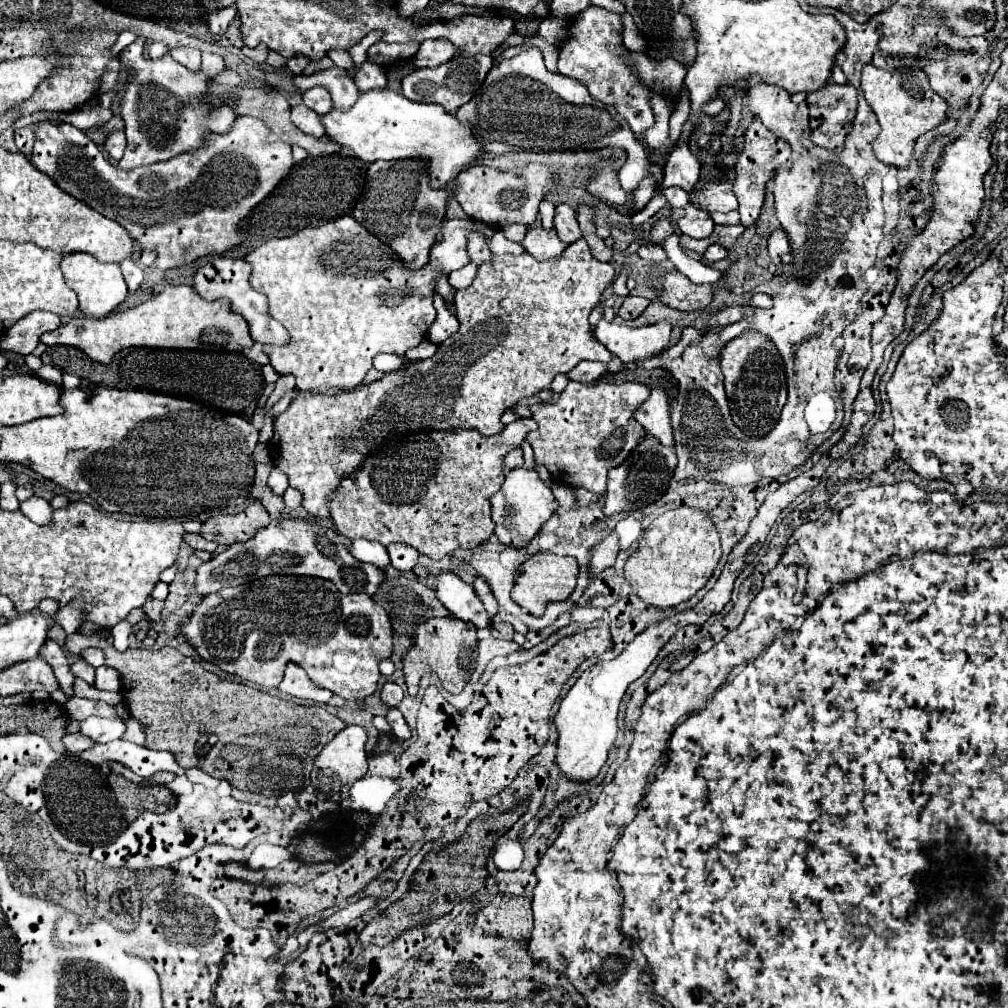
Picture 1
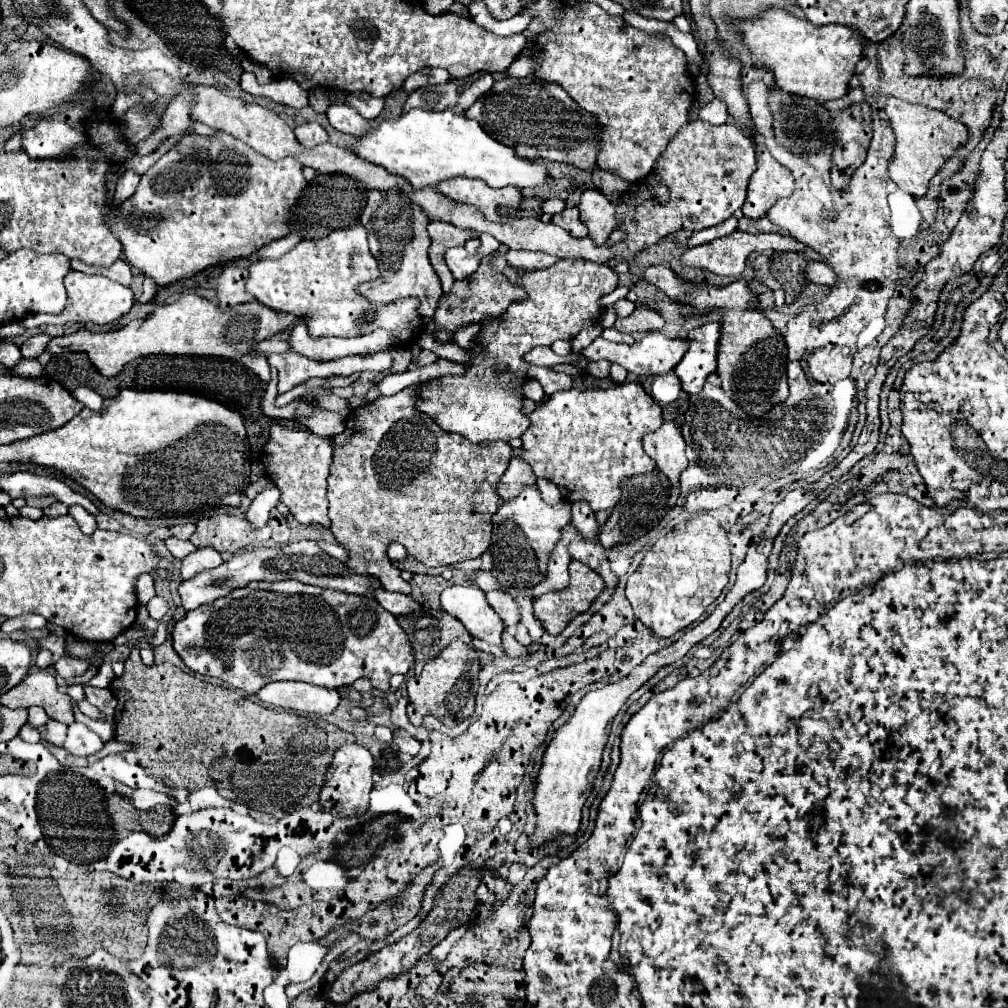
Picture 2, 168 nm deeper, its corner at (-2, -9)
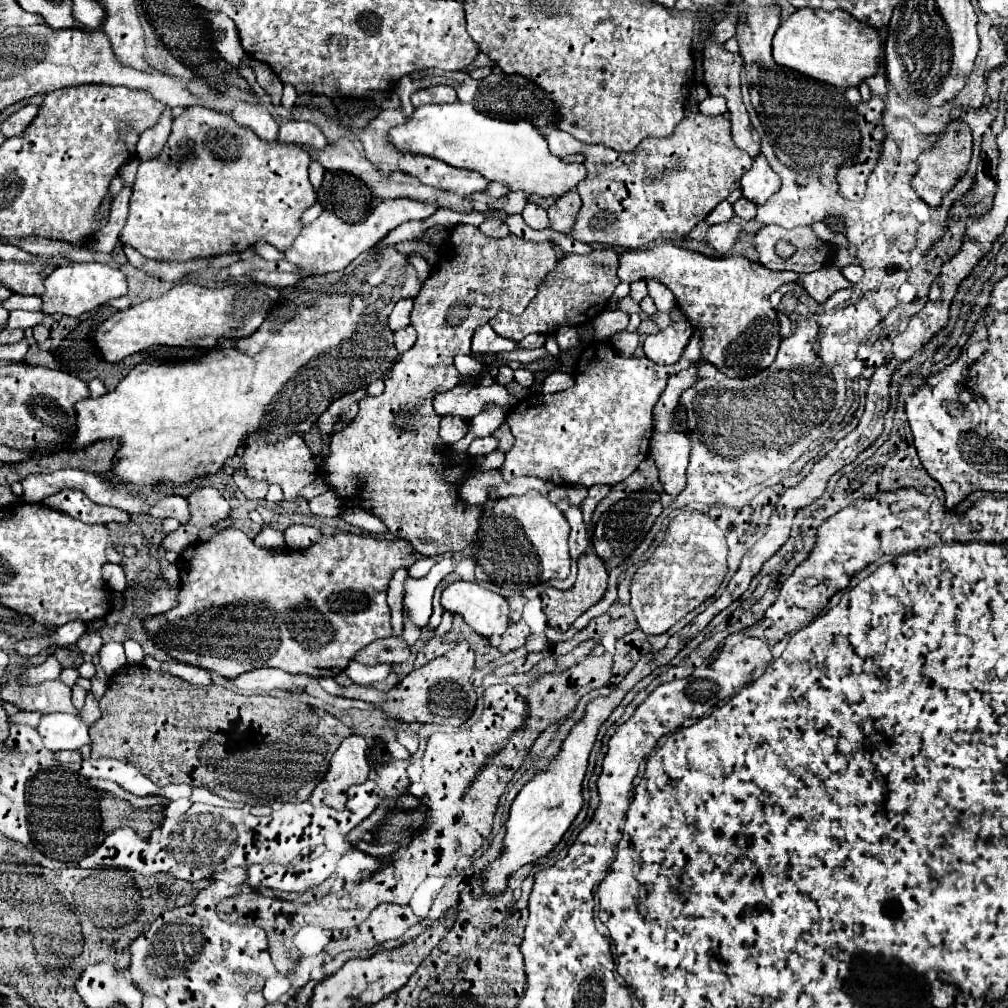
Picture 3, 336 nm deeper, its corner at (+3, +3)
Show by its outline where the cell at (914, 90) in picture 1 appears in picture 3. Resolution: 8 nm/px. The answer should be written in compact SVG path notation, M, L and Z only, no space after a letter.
M951 122L949 130L945 134L941 134L939 142L923 152L919 156L919 172L913 180L913 190L933 208L937 208L943 200L943 196L955 186L955 182L967 172L969 160L971 160L971 152L973 152L973 138L971 138L971 130L967 128L967 124L963 122Z

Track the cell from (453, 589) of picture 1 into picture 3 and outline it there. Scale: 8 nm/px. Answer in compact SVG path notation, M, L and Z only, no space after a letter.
M453 582L443 590L441 606L459 614L477 634L489 638L509 626L509 604L503 596L481 588L477 582Z

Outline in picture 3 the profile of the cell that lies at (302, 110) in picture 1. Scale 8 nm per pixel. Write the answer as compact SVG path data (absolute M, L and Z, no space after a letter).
M301 120L283 122L279 128L279 142L311 146L315 150L323 150L327 146L327 138L319 130L319 126L315 126L313 122L301 122Z

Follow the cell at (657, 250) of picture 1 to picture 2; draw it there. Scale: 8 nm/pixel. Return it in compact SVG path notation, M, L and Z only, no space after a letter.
M740 230L732 232L730 236L724 236L724 238L716 238L714 242L708 242L708 244L702 244L698 248L692 248L692 250L686 250L680 258L680 262L684 266L694 266L694 268L704 268L704 270L710 270L714 274L722 274L722 276L736 276L740 278L744 268L746 268L746 260L750 256L750 252L758 250L800 250L804 248L804 244L796 242L796 240L790 240L790 238L784 238L780 234L744 234Z

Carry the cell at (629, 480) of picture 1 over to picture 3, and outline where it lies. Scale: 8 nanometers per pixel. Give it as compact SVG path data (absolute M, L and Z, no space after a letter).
M645 490L645 492L633 492L629 494L629 498L617 502L615 506L611 506L597 522L597 526L593 528L593 550L595 554L605 562L605 566L617 568L619 564L623 564L633 552L635 548L645 540L647 532L651 530L653 522L657 520L657 516L663 512L663 504L661 504L661 494L653 492L653 490Z

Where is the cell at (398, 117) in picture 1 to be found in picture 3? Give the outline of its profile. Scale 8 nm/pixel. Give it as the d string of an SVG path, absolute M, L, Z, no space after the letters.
M427 104L409 116L401 126L389 132L389 142L395 148L411 154L425 154L443 160L455 168L479 172L489 182L501 182L513 192L537 194L541 198L559 198L573 190L585 178L583 164L567 164L553 156L547 148L545 134L527 120L505 122L477 112L471 104Z

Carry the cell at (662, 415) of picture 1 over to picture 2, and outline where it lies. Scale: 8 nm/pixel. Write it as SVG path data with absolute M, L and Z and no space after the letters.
M664 422L656 432L644 436L644 450L656 462L656 468L670 478L672 484L678 484L680 472L688 466L684 448L684 438L674 422Z

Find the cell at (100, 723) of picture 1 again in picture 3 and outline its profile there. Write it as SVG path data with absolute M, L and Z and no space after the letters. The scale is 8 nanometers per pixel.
M43 714L37 732L51 752L79 750L91 742L89 728L83 724L81 716L73 714Z

